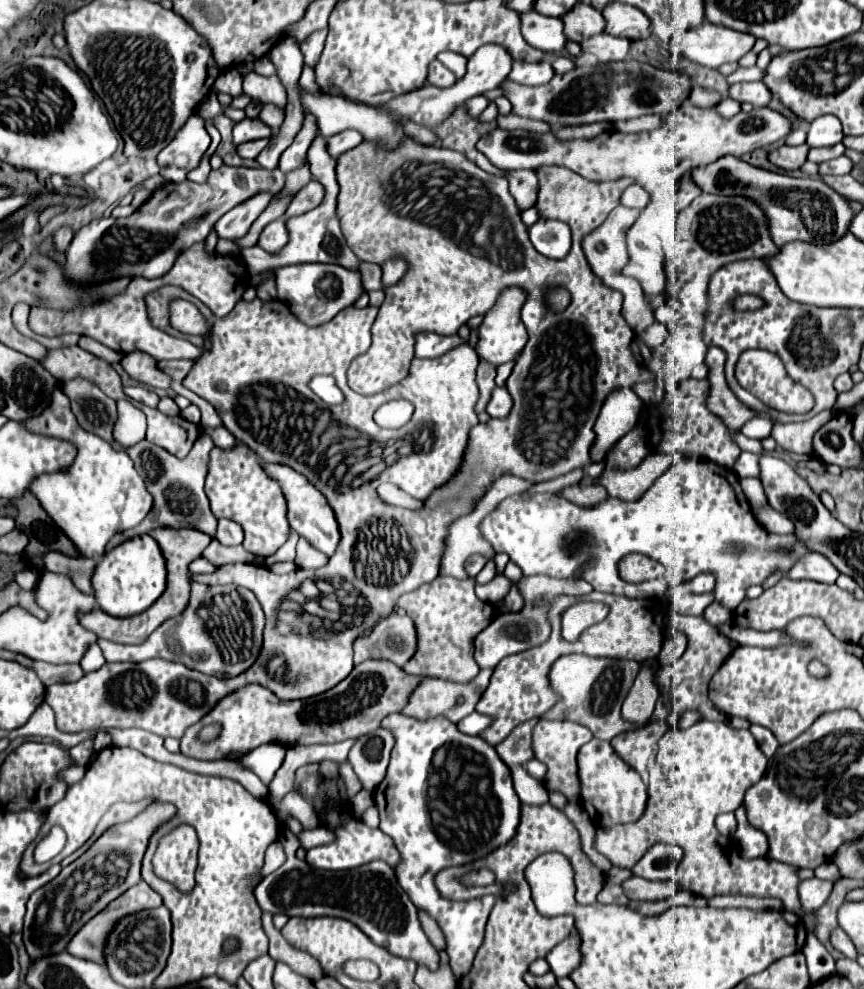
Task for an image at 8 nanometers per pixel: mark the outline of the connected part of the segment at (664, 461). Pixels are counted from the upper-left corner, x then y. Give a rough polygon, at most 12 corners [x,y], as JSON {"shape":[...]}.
{"shape":[[648,454],[626,472],[600,478],[610,496],[640,498],[672,464],[672,456]]}

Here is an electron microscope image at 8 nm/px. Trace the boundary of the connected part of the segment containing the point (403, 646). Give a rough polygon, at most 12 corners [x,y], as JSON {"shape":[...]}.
{"shape":[[386,618],[354,642],[354,664],[386,658],[404,666],[416,652],[410,618]]}

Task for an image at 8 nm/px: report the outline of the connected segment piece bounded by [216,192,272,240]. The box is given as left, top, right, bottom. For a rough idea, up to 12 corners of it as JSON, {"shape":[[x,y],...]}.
{"shape":[[272,194],[244,200],[216,222],[218,236],[242,238]]}

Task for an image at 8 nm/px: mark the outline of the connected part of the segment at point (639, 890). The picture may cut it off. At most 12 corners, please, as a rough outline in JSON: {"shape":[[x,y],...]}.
{"shape":[[640,876],[622,882],[630,900],[666,900],[680,890],[674,880]]}

